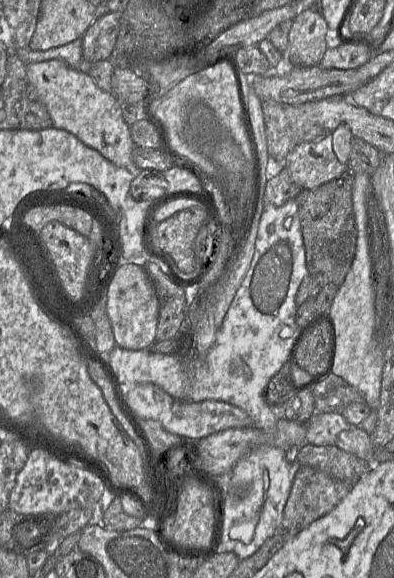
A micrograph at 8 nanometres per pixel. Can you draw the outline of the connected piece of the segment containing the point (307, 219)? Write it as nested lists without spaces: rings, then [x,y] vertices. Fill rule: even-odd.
[[[347,172],[315,189],[303,189],[295,200],[305,247],[306,265],[310,273],[321,273],[339,287],[354,260],[358,231],[353,211],[354,174]]]

